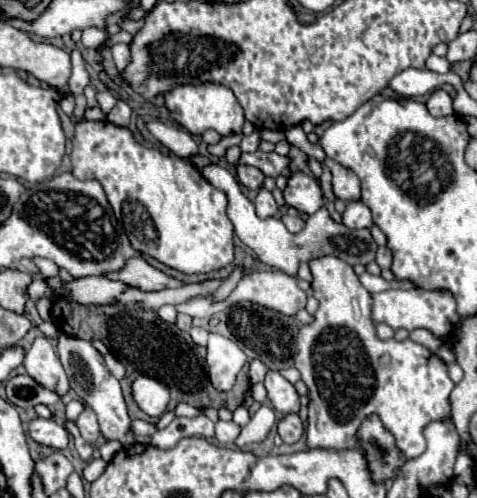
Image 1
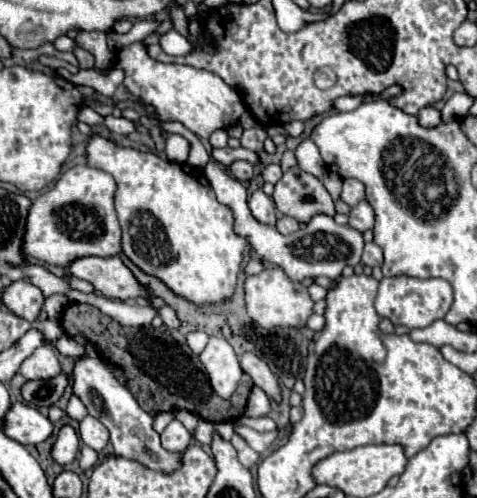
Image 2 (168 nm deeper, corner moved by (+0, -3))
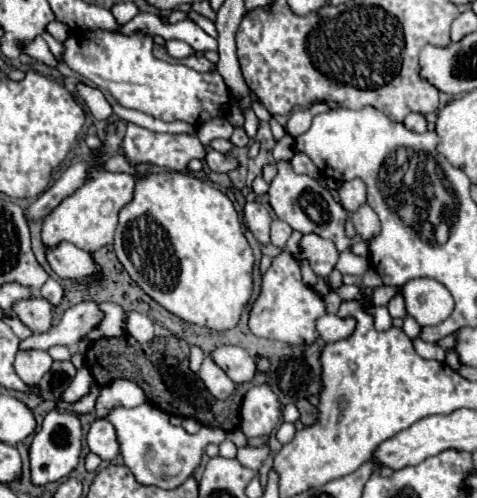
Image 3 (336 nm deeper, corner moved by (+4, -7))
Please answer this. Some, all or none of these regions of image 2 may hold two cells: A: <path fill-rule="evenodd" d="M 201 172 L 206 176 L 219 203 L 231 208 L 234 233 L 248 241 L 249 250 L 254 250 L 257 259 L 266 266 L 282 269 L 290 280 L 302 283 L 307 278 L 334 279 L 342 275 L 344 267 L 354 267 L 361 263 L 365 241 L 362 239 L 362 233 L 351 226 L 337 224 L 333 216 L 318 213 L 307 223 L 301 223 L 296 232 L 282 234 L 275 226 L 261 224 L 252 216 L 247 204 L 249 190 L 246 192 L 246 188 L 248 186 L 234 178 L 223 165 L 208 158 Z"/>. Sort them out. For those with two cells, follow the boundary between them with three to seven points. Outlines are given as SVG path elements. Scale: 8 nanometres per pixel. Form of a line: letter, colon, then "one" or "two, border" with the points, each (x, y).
A: one

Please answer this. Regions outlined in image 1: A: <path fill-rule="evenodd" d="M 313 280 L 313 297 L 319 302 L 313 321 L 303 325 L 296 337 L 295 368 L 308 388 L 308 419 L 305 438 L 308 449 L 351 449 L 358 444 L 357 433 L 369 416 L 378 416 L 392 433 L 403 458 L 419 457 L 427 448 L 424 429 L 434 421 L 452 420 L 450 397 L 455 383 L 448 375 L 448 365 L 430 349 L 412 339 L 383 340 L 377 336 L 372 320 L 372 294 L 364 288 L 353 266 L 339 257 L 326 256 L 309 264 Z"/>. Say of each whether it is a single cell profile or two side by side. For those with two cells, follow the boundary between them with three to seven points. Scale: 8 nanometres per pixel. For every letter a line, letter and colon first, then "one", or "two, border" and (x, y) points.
A: one

